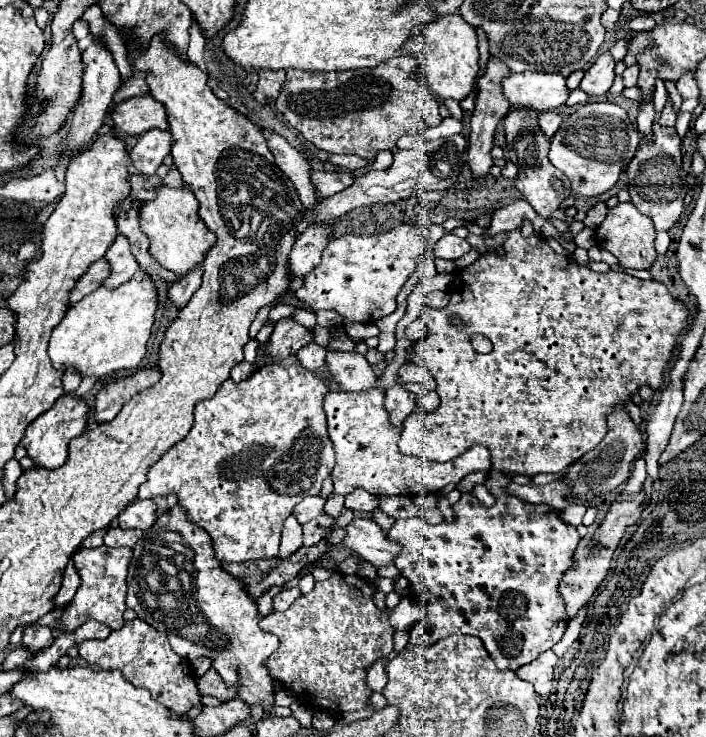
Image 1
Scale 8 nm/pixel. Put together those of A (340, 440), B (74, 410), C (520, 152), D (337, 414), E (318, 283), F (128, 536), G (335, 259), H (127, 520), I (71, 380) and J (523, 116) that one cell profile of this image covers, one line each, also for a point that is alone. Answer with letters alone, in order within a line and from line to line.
A D
B
C J
E G
F
H
I

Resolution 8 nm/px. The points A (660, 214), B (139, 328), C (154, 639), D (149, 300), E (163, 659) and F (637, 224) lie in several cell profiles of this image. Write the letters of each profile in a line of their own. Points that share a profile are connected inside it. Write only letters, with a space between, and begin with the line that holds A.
A
B D
C E
F

